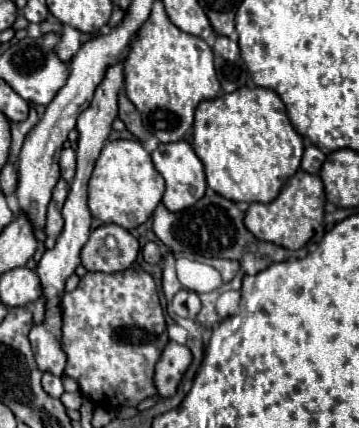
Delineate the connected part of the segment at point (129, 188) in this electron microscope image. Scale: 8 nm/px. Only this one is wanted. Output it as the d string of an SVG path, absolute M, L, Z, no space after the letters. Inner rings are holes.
M117 139L105 143L89 179L89 209L93 217L101 219L103 223L115 223L125 229L133 229L153 215L153 209L161 203L163 193L165 179L153 167L151 155L139 141Z

